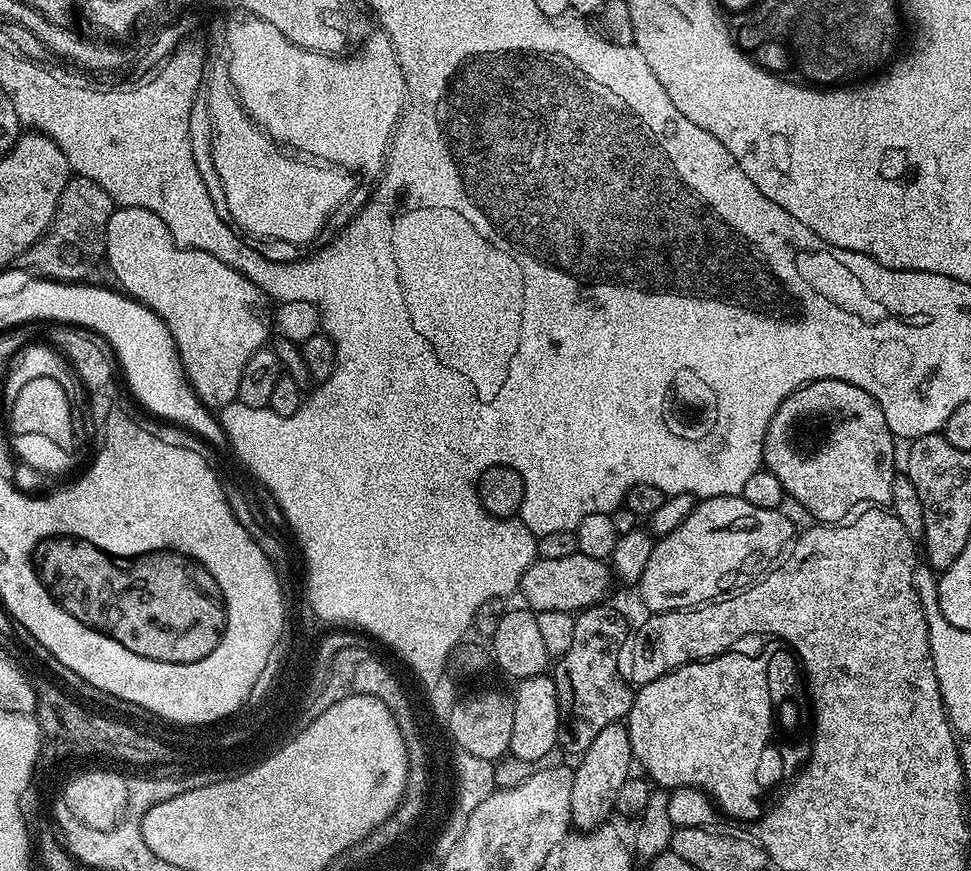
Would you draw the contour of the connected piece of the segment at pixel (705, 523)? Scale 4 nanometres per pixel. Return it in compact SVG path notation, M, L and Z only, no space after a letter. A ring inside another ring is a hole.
M743 495L701 499L678 530L653 543L650 562L646 562L638 585L645 606L652 614L687 610L749 587L781 559L780 551L793 543L792 520L782 513L750 506Z

